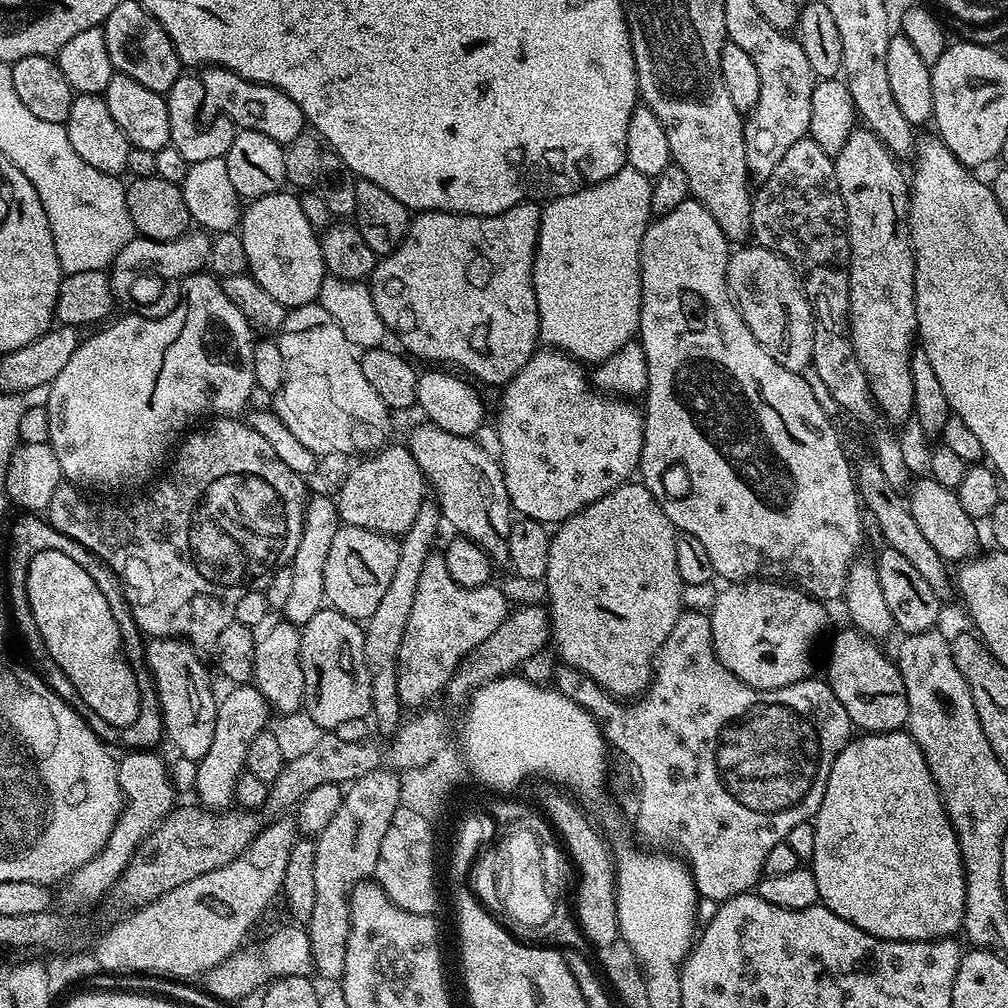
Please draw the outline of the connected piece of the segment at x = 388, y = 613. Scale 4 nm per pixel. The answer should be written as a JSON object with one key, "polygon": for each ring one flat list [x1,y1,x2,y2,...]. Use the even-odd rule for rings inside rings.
{"polygon":[[425,502,418,510,414,522,399,537,398,566,394,569,394,578,390,578,390,586,386,586,386,595,378,602,378,610,374,610,374,614,370,614,363,625,366,666,372,675,371,715,376,716,377,726,388,732,387,734,395,733,402,723,402,705,398,698,396,673,398,646,410,618,410,606,414,606,414,593,418,590,422,566,426,566,426,558,433,555,432,543,435,542,440,528,442,529,442,517,439,507,435,503]]}

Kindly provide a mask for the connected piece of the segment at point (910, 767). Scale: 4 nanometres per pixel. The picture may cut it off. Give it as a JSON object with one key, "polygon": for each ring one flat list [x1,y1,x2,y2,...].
{"polygon":[[906,730,870,732,849,740,838,758,834,758,834,766,830,766,830,778,826,778,826,790,820,808,816,811,814,823,814,854,810,867,814,882,818,882,820,903,838,914,838,918,846,918,846,922,866,930,866,934,874,934,883,940,943,940,955,937,955,932,961,931,964,923,964,867,958,838,944,809,938,786,930,774,930,766,926,766,926,758,918,742,914,742,914,738]]}

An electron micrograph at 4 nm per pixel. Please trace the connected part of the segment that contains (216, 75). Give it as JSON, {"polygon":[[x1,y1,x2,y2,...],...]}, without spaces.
{"polygon":[[213,67,211,71,212,76,203,77,204,99,216,107,217,113,229,116,237,129,266,134,266,138,274,138,274,142,281,146,294,142,306,131,306,121,298,102,291,100,282,90,272,84,253,84,229,68]]}

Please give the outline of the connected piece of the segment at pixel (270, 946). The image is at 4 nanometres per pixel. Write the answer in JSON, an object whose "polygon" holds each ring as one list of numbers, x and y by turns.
{"polygon":[[292,926,296,928,280,928,276,933,273,934,272,937,269,938,265,944,252,944,249,943,247,946,241,947,239,952,235,952,230,958,226,958,223,960,221,964,218,966,214,966,210,971,203,973,202,981,204,980,204,984,208,987,208,992,212,996,217,996,220,1000,240,1000,243,996,248,996,251,992,259,993,261,989,265,986,272,983,273,980,281,977,281,976,307,976,311,977,313,975,314,969,312,967,312,951,310,950,310,938,308,937,307,931,303,927,300,926]]}

